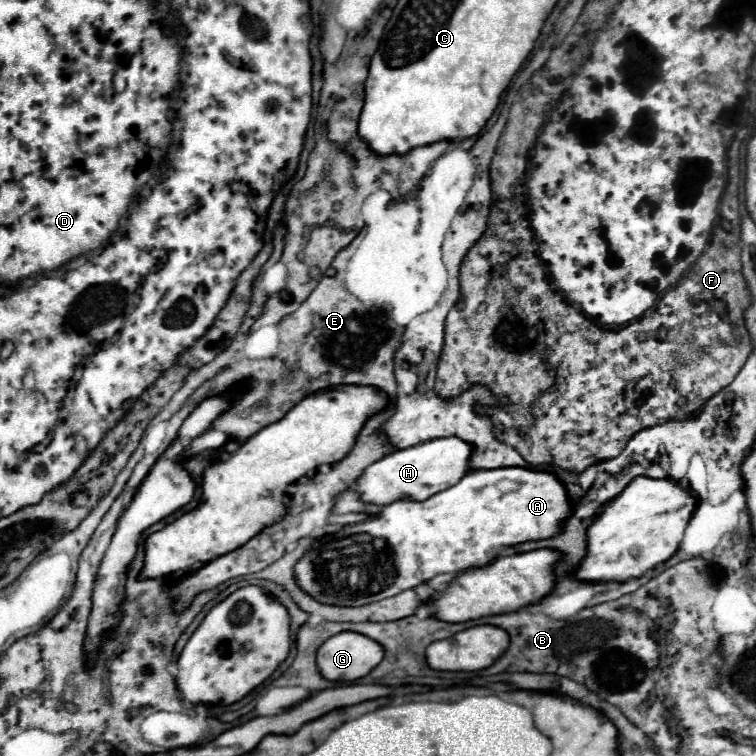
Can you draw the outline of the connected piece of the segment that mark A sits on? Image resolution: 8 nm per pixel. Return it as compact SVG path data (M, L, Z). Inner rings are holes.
M526 467L506 469L476 469L468 471L454 487L432 495L426 501L396 501L386 505L380 513L358 525L342 527L336 533L316 539L312 551L296 565L296 581L300 587L320 603L358 607L374 603L420 583L430 581L440 573L462 573L476 567L490 565L500 551L524 541L552 539L564 531L564 523L574 509L562 481L548 471Z

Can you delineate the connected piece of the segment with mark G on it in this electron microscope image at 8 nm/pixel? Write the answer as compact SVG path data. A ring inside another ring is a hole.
M342 631L318 649L318 669L328 681L354 683L360 677L366 677L384 657L384 649L374 639L368 639L362 633Z

